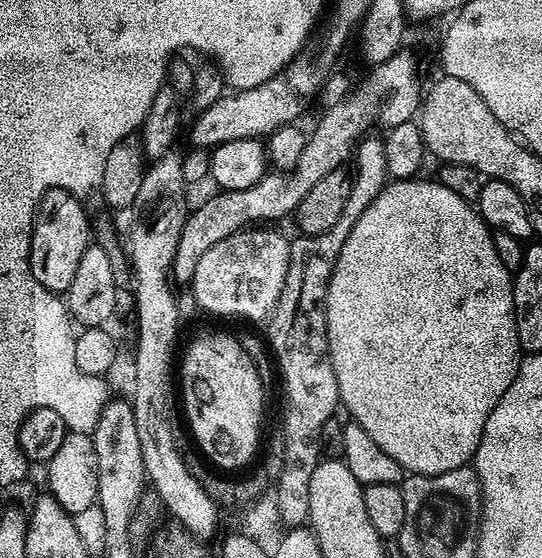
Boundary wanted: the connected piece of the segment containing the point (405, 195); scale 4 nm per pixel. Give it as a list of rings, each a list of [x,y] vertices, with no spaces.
[[[420,179],[392,180],[384,185],[384,189],[378,194],[378,198],[374,198],[374,202],[370,202],[370,206],[366,206],[366,210],[362,210],[362,218],[358,218],[358,222],[354,222],[354,230],[350,230],[350,238],[346,238],[346,242],[342,245],[342,254],[338,254],[338,262],[334,266],[334,274],[328,283],[328,297],[324,303],[324,313],[326,314],[326,326],[328,327],[328,353],[338,382],[340,404],[343,407],[348,407],[348,412],[352,415],[349,417],[355,423],[360,424],[362,430],[366,430],[366,434],[370,434],[370,438],[374,438],[374,442],[378,442],[378,446],[382,446],[382,450],[386,450],[386,454],[390,454],[390,458],[394,458],[394,462],[401,464],[405,473],[415,474],[416,476],[437,476],[438,474],[446,474],[450,470],[458,470],[465,467],[475,457],[478,450],[478,442],[482,442],[482,430],[486,430],[486,418],[490,418],[494,406],[498,406],[498,398],[502,398],[502,394],[506,394],[506,390],[510,390],[510,382],[514,382],[514,378],[518,374],[522,359],[522,349],[518,342],[516,311],[514,310],[514,298],[512,297],[514,276],[513,273],[506,270],[506,266],[502,266],[502,258],[498,258],[498,250],[494,250],[492,229],[489,228],[487,222],[481,218],[480,213],[476,211],[469,201],[458,198],[458,194],[454,194],[454,190],[446,190],[446,186],[442,186],[439,179]]]

